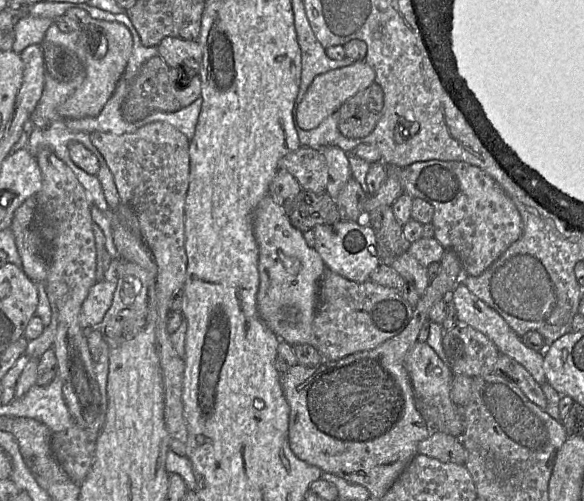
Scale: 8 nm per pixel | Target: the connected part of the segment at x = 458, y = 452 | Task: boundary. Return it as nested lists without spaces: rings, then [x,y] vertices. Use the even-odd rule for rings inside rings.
[[[432,430],[426,439],[419,442],[417,449],[417,453],[445,463],[465,464],[466,450],[461,439],[442,431]]]

